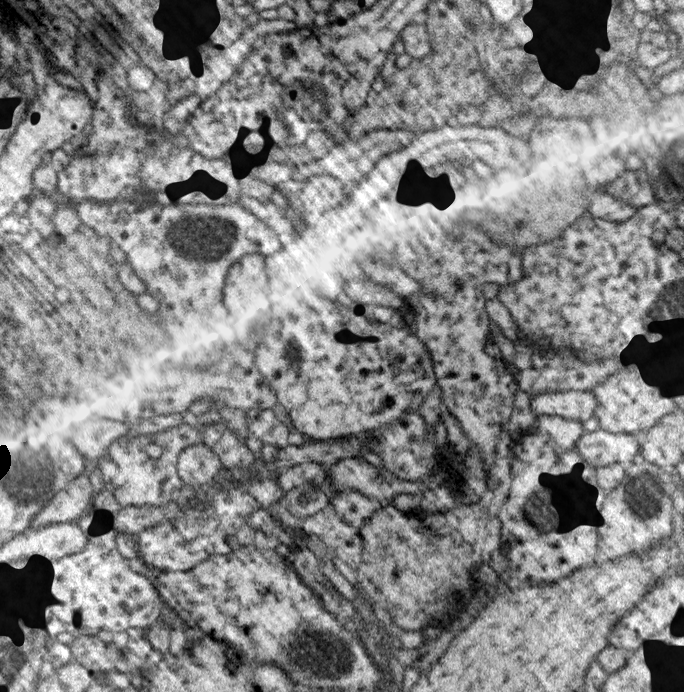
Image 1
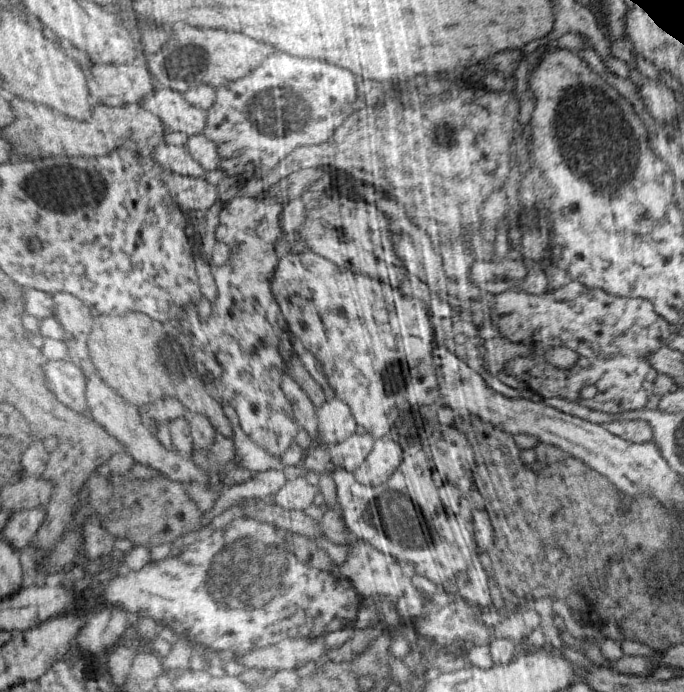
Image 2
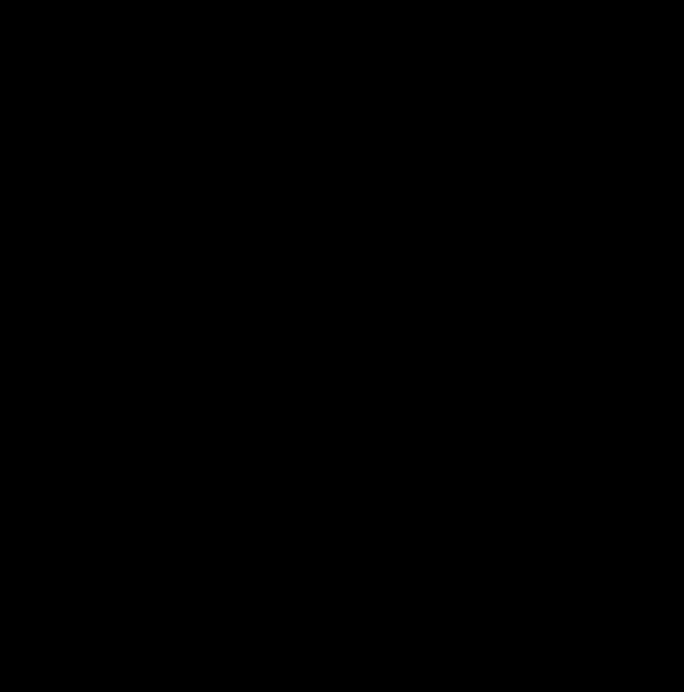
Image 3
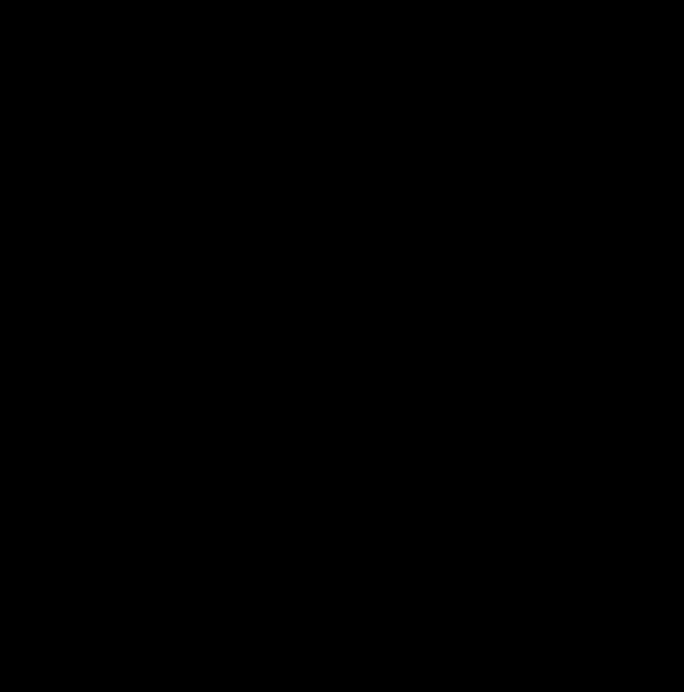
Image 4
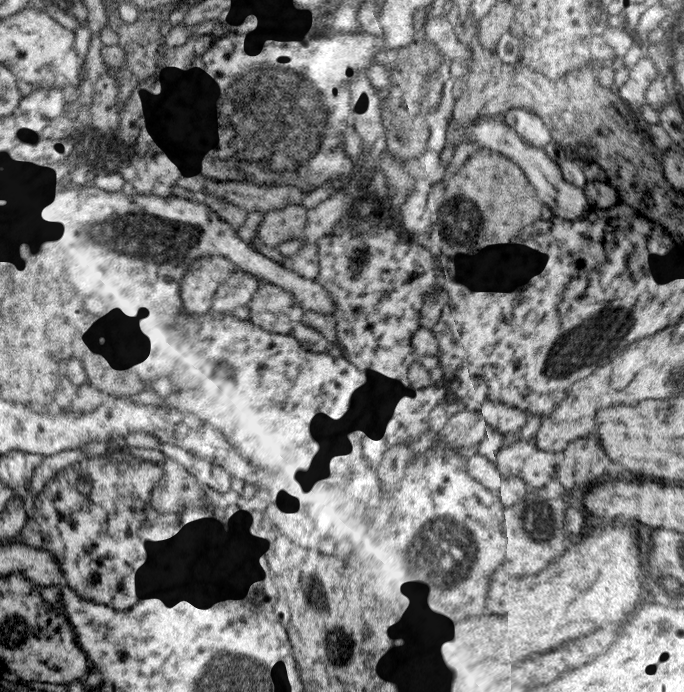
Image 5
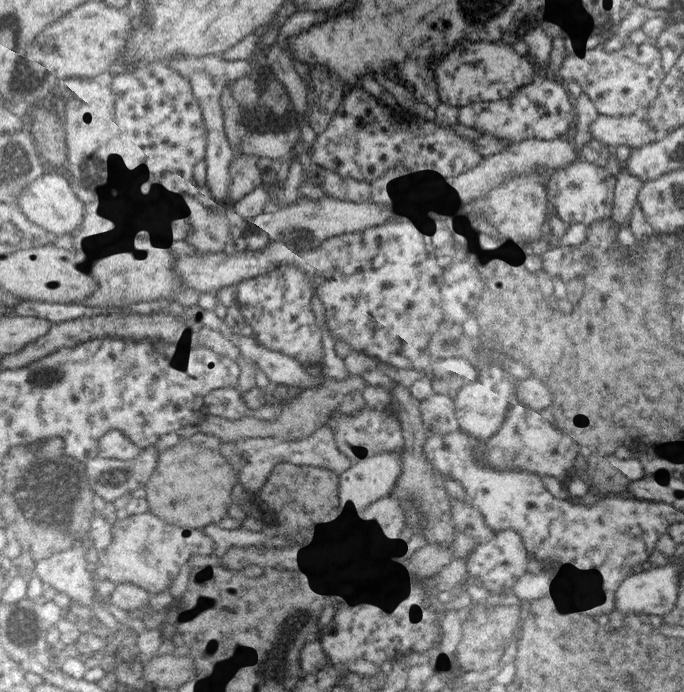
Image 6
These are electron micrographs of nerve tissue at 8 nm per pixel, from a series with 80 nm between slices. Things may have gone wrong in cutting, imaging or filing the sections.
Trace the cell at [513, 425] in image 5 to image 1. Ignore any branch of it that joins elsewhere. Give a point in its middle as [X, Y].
[580, 406]

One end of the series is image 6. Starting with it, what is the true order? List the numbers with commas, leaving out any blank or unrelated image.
6, 1, 2, 5

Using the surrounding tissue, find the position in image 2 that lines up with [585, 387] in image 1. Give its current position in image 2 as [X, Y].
[170, 172]

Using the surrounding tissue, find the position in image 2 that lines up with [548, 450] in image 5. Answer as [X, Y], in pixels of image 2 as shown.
[136, 108]

